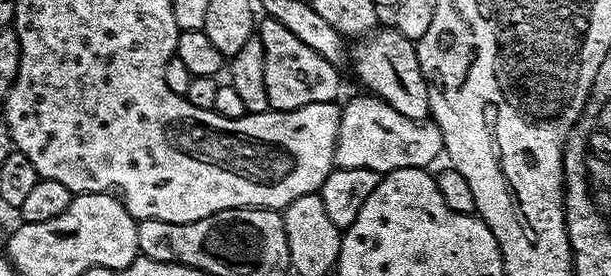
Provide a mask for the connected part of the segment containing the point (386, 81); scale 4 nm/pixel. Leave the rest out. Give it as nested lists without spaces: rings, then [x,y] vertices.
[[[376,28],[349,46],[349,66],[355,69],[360,82],[368,86],[374,97],[382,98],[397,112],[410,118],[426,119],[431,113],[429,88],[421,72],[416,43],[398,33],[394,28]]]

